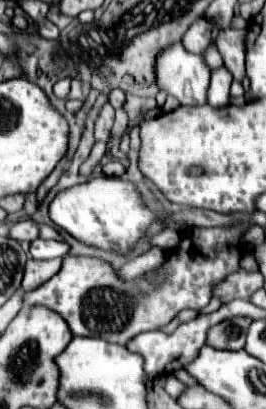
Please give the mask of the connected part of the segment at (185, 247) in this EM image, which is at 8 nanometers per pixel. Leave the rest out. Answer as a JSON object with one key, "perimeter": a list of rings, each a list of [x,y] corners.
{"perimeter":[[[211,227],[189,229],[181,233],[177,247],[161,267],[169,267],[165,287],[149,287],[145,275],[123,281],[107,261],[91,257],[63,257],[63,267],[47,283],[25,295],[25,305],[45,305],[57,311],[73,331],[73,335],[101,337],[109,343],[127,345],[127,339],[145,331],[165,327],[179,311],[201,311],[213,297],[213,289],[227,275],[239,271],[241,239],[249,227]]]}

